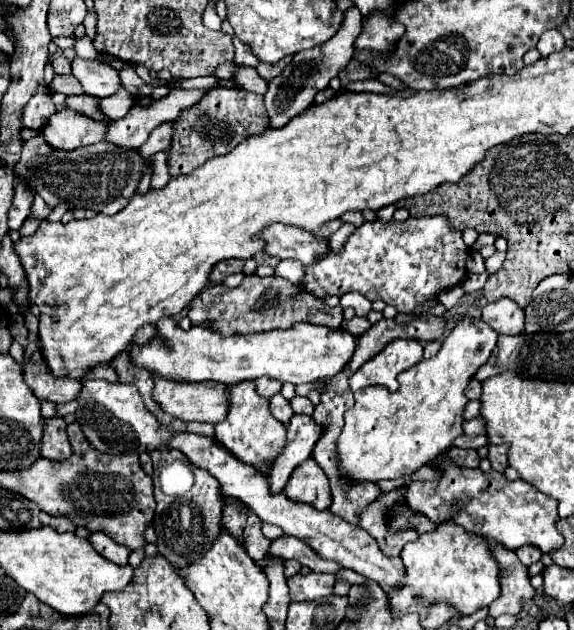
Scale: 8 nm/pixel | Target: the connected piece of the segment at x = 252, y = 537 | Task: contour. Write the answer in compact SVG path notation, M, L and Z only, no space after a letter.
M247 509L247 523L243 525L243 545L253 561L265 559L269 553L269 545L271 545L271 541L263 535L261 525L263 525L263 521L259 521L255 517L255 513L251 513Z

